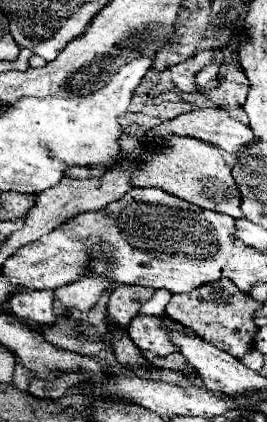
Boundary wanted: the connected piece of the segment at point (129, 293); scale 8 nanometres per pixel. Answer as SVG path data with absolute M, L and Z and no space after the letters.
M117 286L111 296L109 296L109 308L107 308L107 316L109 320L113 320L119 326L127 326L131 322L133 316L137 316L139 308L153 296L153 288L145 288L145 286Z

